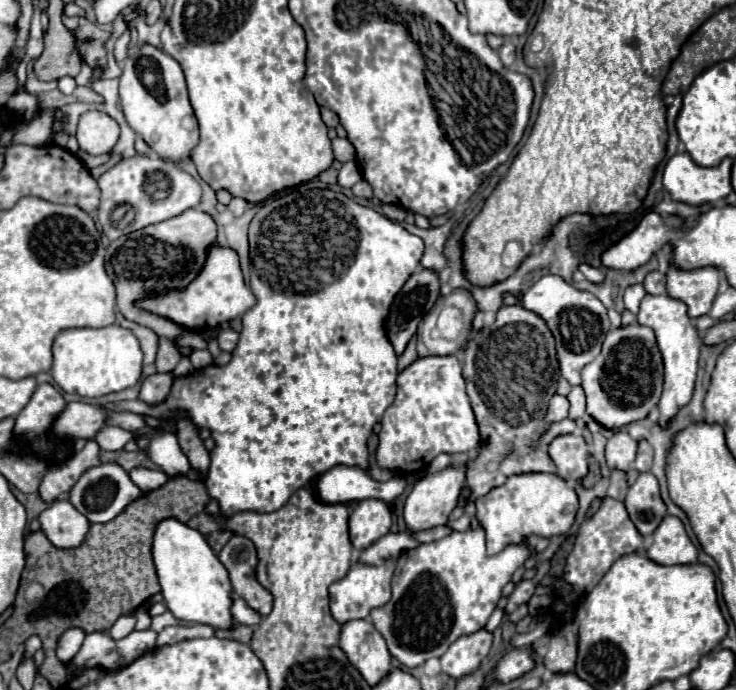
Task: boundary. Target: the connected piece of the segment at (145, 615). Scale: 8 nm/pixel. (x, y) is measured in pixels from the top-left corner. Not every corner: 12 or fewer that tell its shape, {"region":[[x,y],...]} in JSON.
{"region":[[149,606],[137,610],[135,630],[147,630],[151,626]]}

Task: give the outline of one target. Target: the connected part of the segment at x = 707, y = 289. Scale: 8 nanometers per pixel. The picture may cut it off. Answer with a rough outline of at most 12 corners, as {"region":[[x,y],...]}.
{"region":[[669,264],[667,294],[689,316],[709,312],[719,288],[713,266],[681,270]]}

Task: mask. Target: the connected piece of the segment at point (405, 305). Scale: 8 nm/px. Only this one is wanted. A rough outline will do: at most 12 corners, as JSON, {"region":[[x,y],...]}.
{"region":[[419,268],[385,320],[397,356],[439,296],[439,276]]}

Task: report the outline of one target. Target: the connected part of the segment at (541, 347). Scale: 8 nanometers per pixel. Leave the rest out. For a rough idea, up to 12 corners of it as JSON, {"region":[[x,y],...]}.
{"region":[[519,306],[461,354],[481,436],[471,498],[555,472],[537,446],[557,390],[547,324]]}

